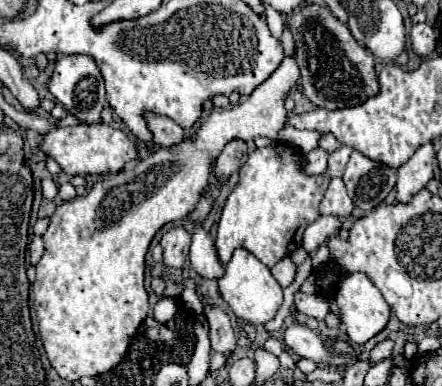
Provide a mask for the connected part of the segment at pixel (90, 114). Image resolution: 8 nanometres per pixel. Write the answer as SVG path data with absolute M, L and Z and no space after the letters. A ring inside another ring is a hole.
M62 55L62 57L58 57L48 89L68 109L68 113L72 113L88 123L100 121L100 111L106 103L106 91L104 91L104 79L100 75L100 69L96 67L92 57L88 57L88 55Z

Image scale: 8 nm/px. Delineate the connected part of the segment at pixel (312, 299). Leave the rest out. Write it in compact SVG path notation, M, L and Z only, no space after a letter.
M302 291L296 293L294 297L294 303L296 303L296 309L308 317L314 317L318 323L324 323L324 317L328 313L328 299L322 297L322 295L306 295Z

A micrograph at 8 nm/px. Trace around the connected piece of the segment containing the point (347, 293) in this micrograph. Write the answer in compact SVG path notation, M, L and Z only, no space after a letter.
M360 271L344 275L340 279L334 301L336 301L336 305L338 305L340 313L342 313L342 323L346 327L346 335L356 345L364 345L368 339L378 335L386 327L386 323L390 319L390 307L384 301L382 293L374 287L374 283L368 279L368 275L360 273Z

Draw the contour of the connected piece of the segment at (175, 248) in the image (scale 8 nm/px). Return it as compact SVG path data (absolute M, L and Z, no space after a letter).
M172 227L164 233L160 245L164 247L164 263L168 267L182 267L190 251L190 233L182 227Z

